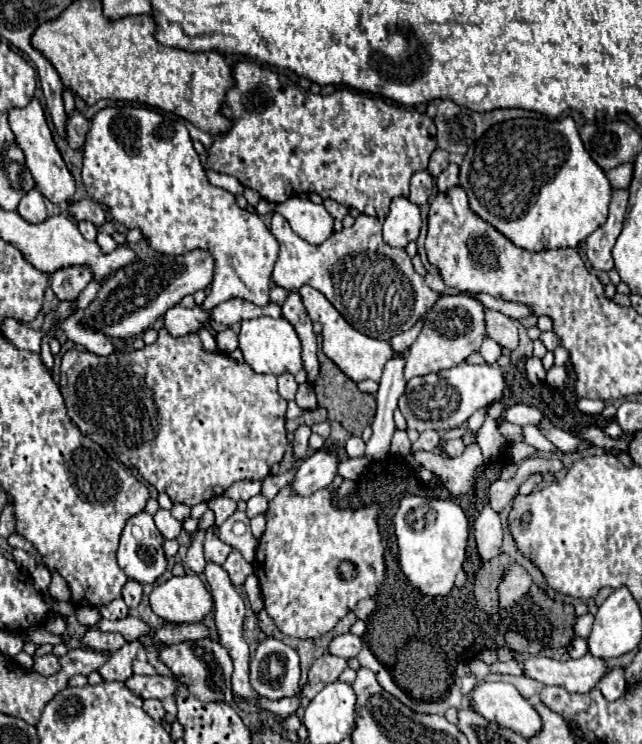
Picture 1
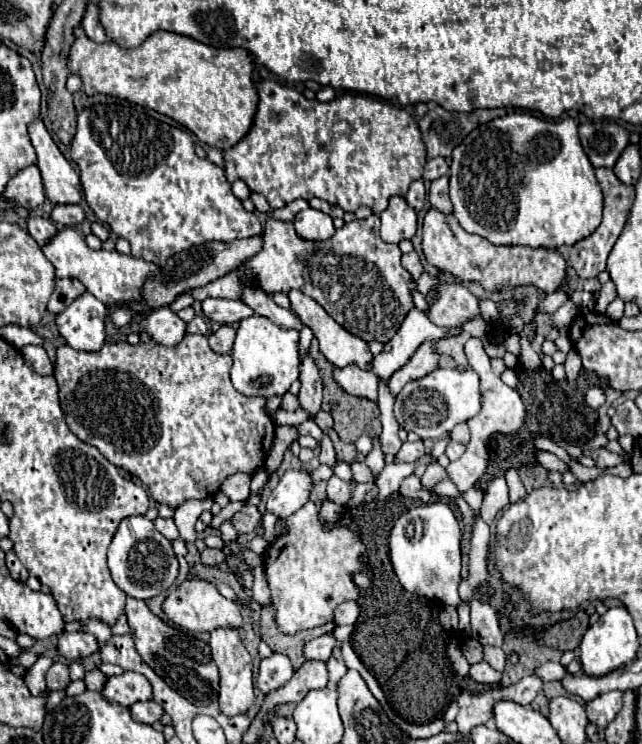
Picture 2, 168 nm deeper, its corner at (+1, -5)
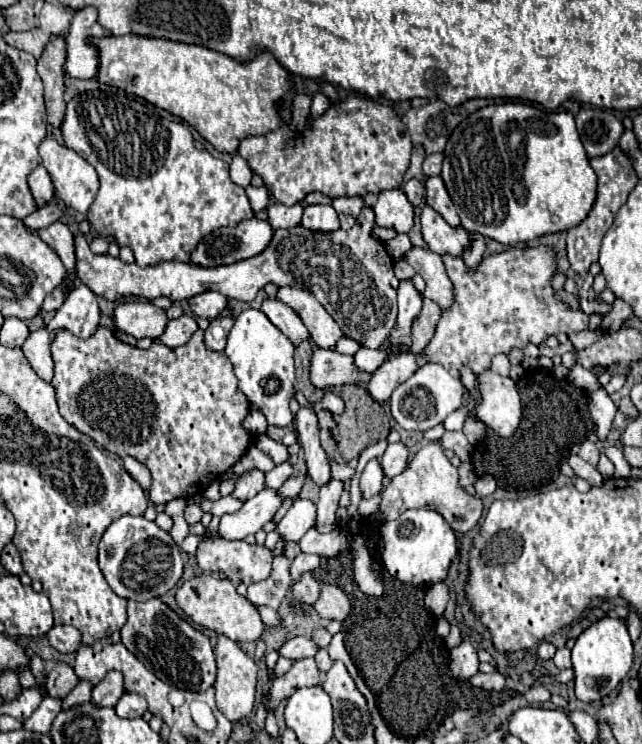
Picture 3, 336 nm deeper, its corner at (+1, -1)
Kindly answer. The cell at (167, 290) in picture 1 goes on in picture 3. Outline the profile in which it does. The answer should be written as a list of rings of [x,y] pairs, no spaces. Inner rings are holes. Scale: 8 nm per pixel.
[[[251,218],[235,228],[219,228],[205,236],[191,252],[191,264],[195,266],[225,266],[263,252],[273,236],[273,228],[267,220]]]

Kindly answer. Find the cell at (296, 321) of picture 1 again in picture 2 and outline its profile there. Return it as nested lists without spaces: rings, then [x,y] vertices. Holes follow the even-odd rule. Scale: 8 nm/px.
[[[307,354],[305,360],[301,362],[299,380],[301,380],[301,392],[299,392],[301,408],[307,410],[311,418],[315,418],[315,414],[321,410],[323,384],[321,384],[321,378],[319,378],[319,370],[317,370],[317,366],[313,364],[313,360],[311,360],[309,354]]]

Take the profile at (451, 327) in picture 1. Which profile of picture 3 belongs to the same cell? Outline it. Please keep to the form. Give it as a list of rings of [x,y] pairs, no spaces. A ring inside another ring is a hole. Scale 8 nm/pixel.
[[[411,350],[401,352],[393,358],[389,358],[387,362],[383,362],[375,372],[373,378],[367,384],[369,394],[379,402],[387,402],[393,394],[393,390],[403,384],[407,378],[411,378],[415,374],[415,370],[419,370],[417,358]]]

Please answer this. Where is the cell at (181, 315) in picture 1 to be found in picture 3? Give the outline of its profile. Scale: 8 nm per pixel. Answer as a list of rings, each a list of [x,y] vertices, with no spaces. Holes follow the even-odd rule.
[[[125,302],[119,304],[113,312],[113,322],[117,326],[117,330],[139,338],[159,338],[167,324],[167,312],[151,302]]]

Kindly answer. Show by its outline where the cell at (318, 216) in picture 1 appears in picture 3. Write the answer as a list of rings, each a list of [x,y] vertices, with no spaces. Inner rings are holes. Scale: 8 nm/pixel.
[[[323,204],[305,206],[301,226],[307,230],[313,230],[313,232],[317,232],[317,230],[333,232],[333,230],[339,230],[339,218],[337,218],[337,212],[333,210],[333,206],[323,206]]]

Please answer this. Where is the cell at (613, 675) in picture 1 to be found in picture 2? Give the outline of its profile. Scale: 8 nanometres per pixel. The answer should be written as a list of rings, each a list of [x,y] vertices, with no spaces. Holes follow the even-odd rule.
[[[613,690],[613,692],[599,694],[595,700],[587,702],[585,710],[587,710],[589,722],[597,724],[599,728],[607,728],[607,724],[613,722],[613,718],[619,714],[621,706],[623,706],[623,692]]]

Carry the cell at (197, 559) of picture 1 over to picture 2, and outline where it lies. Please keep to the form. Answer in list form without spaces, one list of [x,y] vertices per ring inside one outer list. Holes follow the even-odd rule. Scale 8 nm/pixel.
[[[229,502],[229,504],[227,504],[227,506],[217,514],[217,516],[213,516],[211,526],[213,526],[213,528],[219,528],[225,520],[229,520],[229,518],[231,518],[235,512],[239,512],[241,508],[243,508],[243,504],[241,504],[241,502]]]

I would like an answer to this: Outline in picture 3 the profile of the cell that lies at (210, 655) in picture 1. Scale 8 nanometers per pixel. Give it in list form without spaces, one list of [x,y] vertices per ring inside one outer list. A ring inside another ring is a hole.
[[[151,598],[147,602],[129,600],[127,622],[121,628],[121,642],[159,680],[173,684],[179,690],[205,692],[215,684],[217,662],[209,638],[179,618],[159,598]]]

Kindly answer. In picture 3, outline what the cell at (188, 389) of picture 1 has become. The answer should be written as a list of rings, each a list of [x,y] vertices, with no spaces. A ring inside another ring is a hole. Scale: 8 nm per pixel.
[[[99,326],[87,340],[77,338],[67,330],[59,330],[51,352],[55,362],[51,384],[57,390],[61,416],[105,450],[121,458],[133,456],[143,462],[153,476],[149,498],[157,506],[203,492],[215,478],[235,466],[255,444],[255,436],[243,426],[249,414],[249,402],[239,394],[233,366],[225,352],[205,348],[203,330],[197,330],[183,346],[169,348],[163,342],[153,340],[147,350],[121,342],[113,330],[103,326]]]

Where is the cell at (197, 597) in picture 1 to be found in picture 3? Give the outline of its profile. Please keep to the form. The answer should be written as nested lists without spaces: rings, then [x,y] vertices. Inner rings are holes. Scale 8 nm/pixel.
[[[207,574],[195,576],[191,580],[185,580],[177,592],[175,592],[177,606],[189,616],[195,624],[215,630],[217,634],[223,634],[235,642],[247,642],[257,640],[263,632],[263,622],[259,618],[259,612],[253,604],[249,604],[247,598],[239,596],[235,592],[235,586],[227,578],[213,578]]]

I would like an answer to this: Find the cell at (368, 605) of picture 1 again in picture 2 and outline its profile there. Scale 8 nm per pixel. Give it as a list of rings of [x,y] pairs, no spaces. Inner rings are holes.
[[[347,600],[347,602],[341,602],[341,604],[335,608],[335,618],[333,618],[333,622],[337,622],[337,624],[355,624],[357,616],[359,616],[359,606],[357,606],[357,602]]]

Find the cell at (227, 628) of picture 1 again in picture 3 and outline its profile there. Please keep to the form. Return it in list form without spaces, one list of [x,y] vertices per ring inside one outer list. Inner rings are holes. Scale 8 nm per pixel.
[[[217,634],[217,644],[215,644],[215,658],[217,658],[217,680],[215,680],[215,702],[217,708],[223,712],[223,716],[231,722],[239,722],[247,718],[253,712],[255,704],[255,686],[257,686],[257,664],[253,658],[249,658],[241,646],[233,640],[229,640],[223,634]]]

